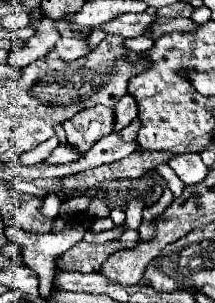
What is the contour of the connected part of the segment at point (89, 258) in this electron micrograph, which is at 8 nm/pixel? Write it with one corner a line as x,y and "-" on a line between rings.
128,230
122,234
120,240
112,240
106,244
88,244
82,242
82,246
74,246
64,254
64,260
58,264
62,270
78,270
78,272
98,272
104,258
120,248
130,248
138,242
136,230

